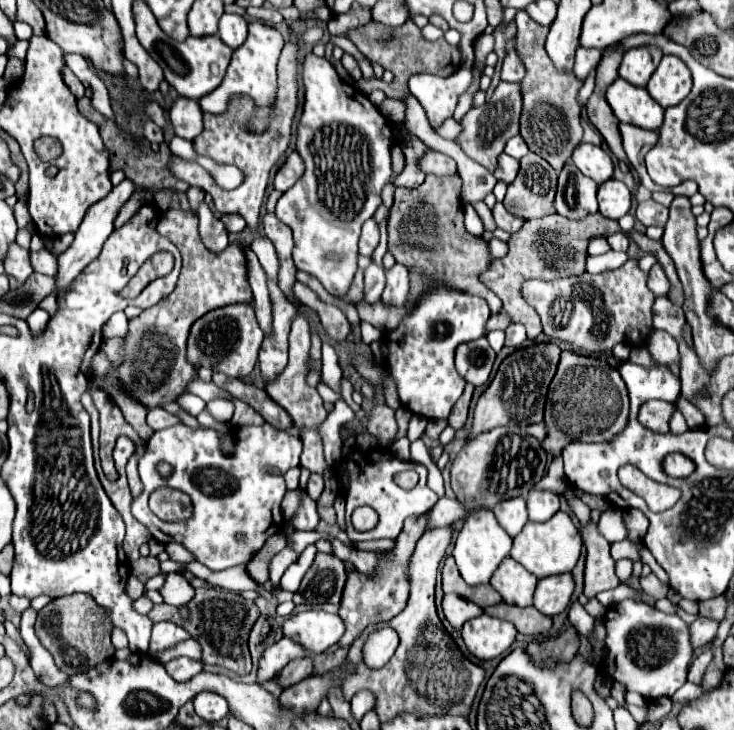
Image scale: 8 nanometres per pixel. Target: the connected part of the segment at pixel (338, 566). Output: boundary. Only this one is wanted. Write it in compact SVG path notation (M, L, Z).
M318 553L312 567L300 583L300 591L294 595L294 603L318 605L318 603L340 603L342 589L346 583L344 563L328 553Z

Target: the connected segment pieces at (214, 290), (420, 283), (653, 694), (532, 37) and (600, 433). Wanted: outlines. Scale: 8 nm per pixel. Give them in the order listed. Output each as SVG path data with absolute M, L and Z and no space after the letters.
M190 187L188 191L190 211L168 209L158 223L158 231L168 237L182 253L182 271L176 289L168 299L162 299L150 309L144 309L136 319L130 319L130 331L126 335L126 357L116 371L126 391L148 409L160 407L162 401L174 401L182 395L190 381L198 377L196 369L186 361L186 339L192 323L208 311L232 303L252 303L252 289L248 287L248 267L244 267L244 245L230 243L224 251L212 253L204 247L198 235L198 203L204 199L204 191Z
M428 175L420 187L404 189L398 187L394 193L394 205L388 219L388 251L394 255L396 263L404 263L412 267L412 295L420 295L424 287L428 287L428 279L436 279L436 283L448 283L460 291L468 291L488 301L490 311L496 313L502 309L500 299L480 283L480 271L486 271L492 263L492 255L488 249L488 241L482 237L474 237L464 229L464 205L460 201L460 185L462 179L458 175L452 177L436 177Z
M624 599L608 609L604 625L608 647L604 673L608 673L612 681L624 683L628 691L636 691L646 699L672 697L686 683L692 645L688 637L688 623L684 623L678 615L666 615L648 603Z
M520 11L516 15L516 53L520 55L520 61L524 63L526 77L520 83L520 93L524 99L522 115L520 115L520 135L526 141L528 149L536 155L542 155L542 159L552 161L552 167L560 171L564 163L570 161L572 151L582 141L582 125L580 125L580 101L578 91L582 87L580 79L576 79L574 73L556 71L552 67L552 61L548 59L548 53L544 49L544 39L548 35L548 27L542 27L528 19L526 11Z
M562 351L558 371L548 389L544 411L548 435L542 441L542 447L552 447L552 453L560 455L560 451L572 441L612 441L624 431L624 425L628 425L628 403L628 389L616 367L610 367L600 357Z

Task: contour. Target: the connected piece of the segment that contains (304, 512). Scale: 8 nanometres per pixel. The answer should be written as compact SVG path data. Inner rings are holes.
M308 493L302 495L300 507L296 509L296 513L288 519L288 523L296 529L296 531L314 531L318 525L320 517L316 513L316 501L312 501L308 497Z

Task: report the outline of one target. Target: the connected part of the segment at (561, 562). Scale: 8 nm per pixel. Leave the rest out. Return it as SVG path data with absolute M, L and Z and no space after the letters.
M558 511L552 519L548 519L544 523L528 521L524 525L524 529L514 537L510 557L514 557L530 573L534 573L538 579L542 579L542 577L550 577L550 575L570 573L580 557L580 549L582 549L582 537L580 537L578 529L574 527L570 515L564 511Z

